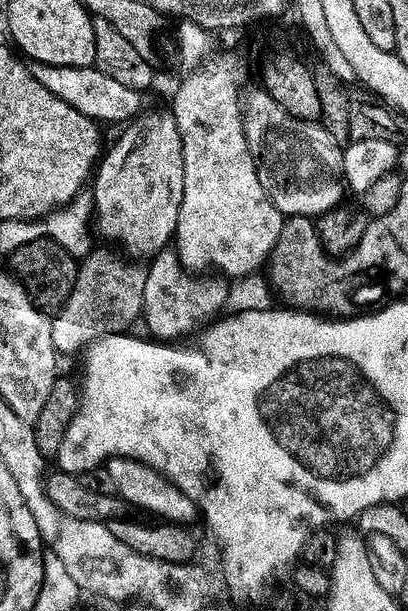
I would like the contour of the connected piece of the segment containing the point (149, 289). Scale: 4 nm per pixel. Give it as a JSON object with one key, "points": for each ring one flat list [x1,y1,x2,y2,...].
{"points":[[166,250,158,253,152,260,152,266,148,267,147,284,144,287,142,321,146,323,154,339,161,342,177,342,186,339,187,336,181,330,187,330,196,326,198,330,204,329,215,317,218,317,222,309,225,310,231,290,230,283,221,276,219,278,196,279,181,262,176,251]]}

